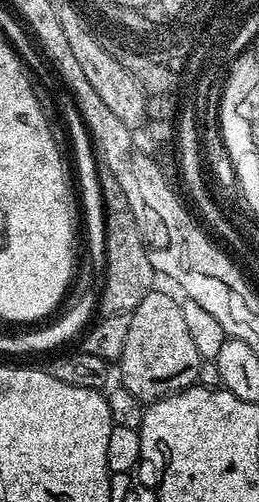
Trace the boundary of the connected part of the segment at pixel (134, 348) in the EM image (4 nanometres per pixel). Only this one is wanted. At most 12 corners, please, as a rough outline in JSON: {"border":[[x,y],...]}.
{"border":[[178,300],[129,314],[121,387],[139,402],[183,392],[200,357]]}

